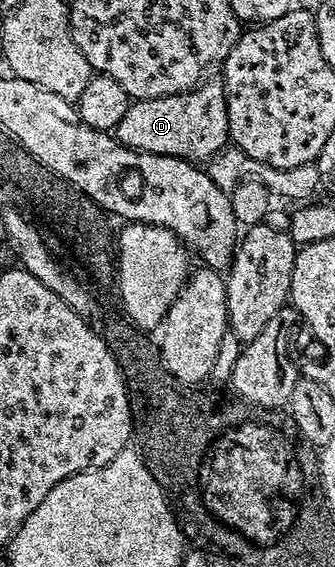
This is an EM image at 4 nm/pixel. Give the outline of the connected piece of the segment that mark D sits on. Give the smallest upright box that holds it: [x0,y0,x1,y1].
[113,81,230,160]

